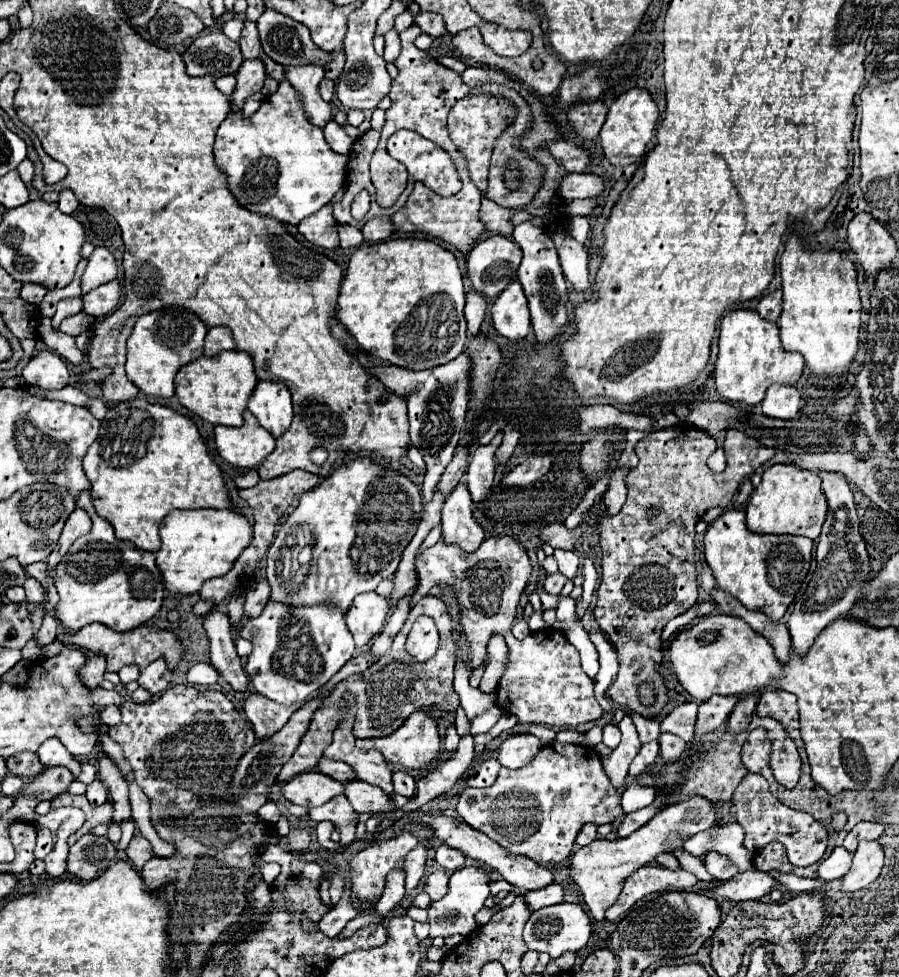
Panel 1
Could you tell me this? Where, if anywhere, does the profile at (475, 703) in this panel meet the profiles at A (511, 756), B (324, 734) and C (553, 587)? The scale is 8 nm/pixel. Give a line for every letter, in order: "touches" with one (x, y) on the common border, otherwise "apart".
A: apart
B: touches (452, 683)
C: apart

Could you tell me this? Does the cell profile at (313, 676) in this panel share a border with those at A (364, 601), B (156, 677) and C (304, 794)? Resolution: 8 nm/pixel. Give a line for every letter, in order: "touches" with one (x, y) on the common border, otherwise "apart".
A: touches (349, 630)
B: apart
C: apart

